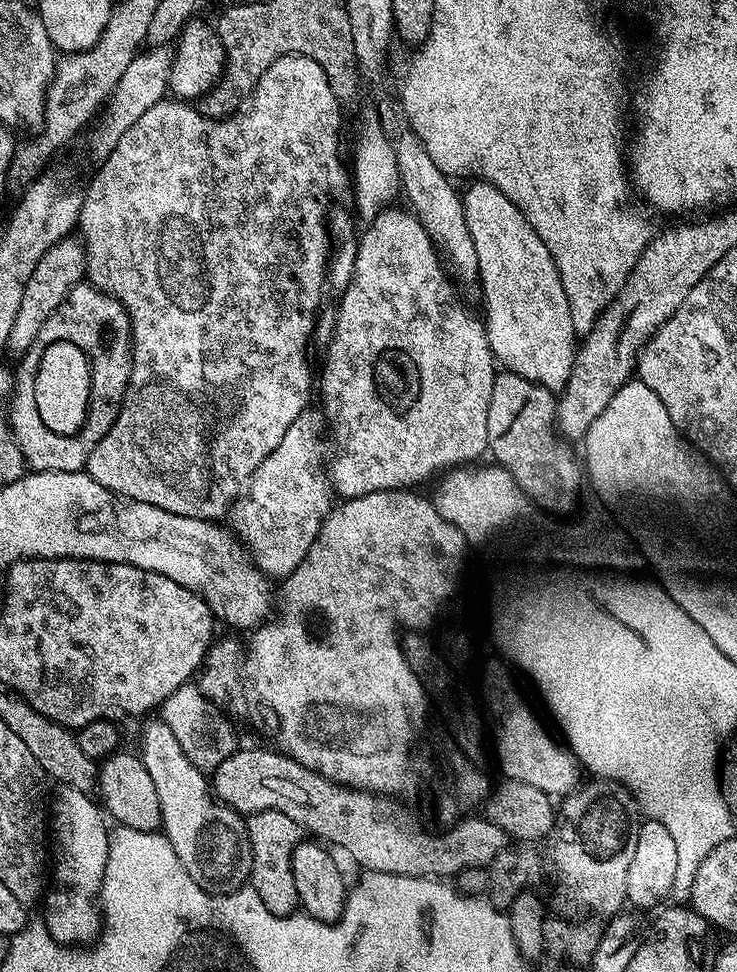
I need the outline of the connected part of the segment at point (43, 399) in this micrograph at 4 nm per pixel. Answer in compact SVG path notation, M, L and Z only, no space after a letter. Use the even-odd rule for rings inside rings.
M56 340L46 347L40 358L34 384L36 408L44 426L59 435L70 436L77 435L85 427L91 377L88 356L80 347L65 340Z

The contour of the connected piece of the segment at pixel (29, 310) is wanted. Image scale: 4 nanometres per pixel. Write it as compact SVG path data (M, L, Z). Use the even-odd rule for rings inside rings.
M65 238L50 246L50 250L42 254L38 266L34 266L30 282L26 282L26 290L22 290L22 306L18 306L18 314L14 314L14 326L10 326L7 351L25 353L31 343L38 338L48 315L60 305L75 284L85 279L85 276L84 246L79 239Z

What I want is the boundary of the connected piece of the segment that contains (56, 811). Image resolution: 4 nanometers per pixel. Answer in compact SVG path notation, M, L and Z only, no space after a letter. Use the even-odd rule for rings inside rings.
M56 784L53 789L50 792L50 848L56 851L56 869L52 872L50 891L42 900L42 923L57 944L88 946L102 931L98 897L106 870L110 832L107 827L104 829L106 816L101 805L89 793L65 784Z

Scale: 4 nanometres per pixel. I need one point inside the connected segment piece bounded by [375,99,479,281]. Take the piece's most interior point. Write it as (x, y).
(431, 198)

